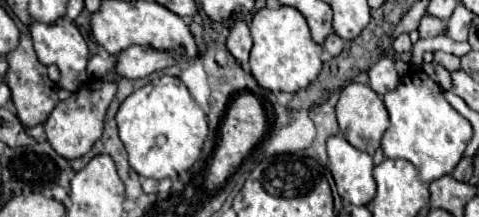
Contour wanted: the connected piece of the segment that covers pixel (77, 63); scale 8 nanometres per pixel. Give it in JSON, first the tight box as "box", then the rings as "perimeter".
{"box":[31,18,89,92],"perimeter":[[[59,18],[55,24],[43,24],[43,22],[33,22],[31,24],[31,40],[33,48],[39,56],[39,62],[49,66],[55,64],[61,72],[59,86],[67,88],[69,92],[77,92],[79,86],[87,80],[87,58],[89,58],[89,48],[87,42],[83,40],[81,32],[69,18]]]}

